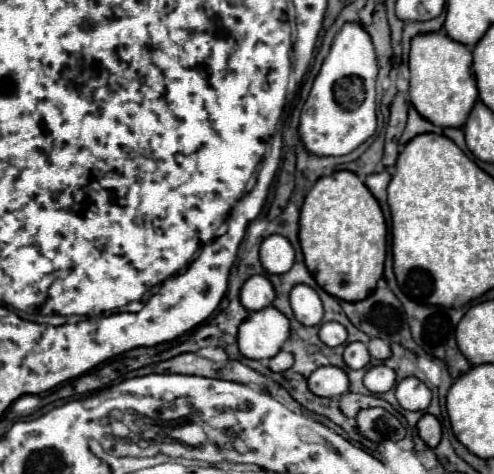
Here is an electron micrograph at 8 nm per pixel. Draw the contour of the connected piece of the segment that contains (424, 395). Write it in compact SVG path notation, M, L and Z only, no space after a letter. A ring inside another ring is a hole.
M406 377L396 385L396 399L406 411L426 411L430 397L430 389L416 377Z

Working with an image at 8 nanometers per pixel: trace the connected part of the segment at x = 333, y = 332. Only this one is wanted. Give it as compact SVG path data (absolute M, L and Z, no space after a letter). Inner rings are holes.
M330 321L330 323L322 323L322 325L320 325L318 337L320 337L320 341L322 341L324 345L328 345L328 347L338 347L338 345L346 343L346 337L348 337L348 335L346 335L346 329L344 329L340 323Z

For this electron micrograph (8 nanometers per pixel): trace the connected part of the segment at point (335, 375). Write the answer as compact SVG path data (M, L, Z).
M318 367L308 377L308 387L318 397L338 397L348 391L348 377L340 367Z

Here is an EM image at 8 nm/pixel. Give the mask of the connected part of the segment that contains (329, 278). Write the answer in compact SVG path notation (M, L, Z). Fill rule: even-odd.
M350 171L316 181L300 213L300 247L316 283L342 301L362 301L382 277L386 259L386 221L368 187Z

